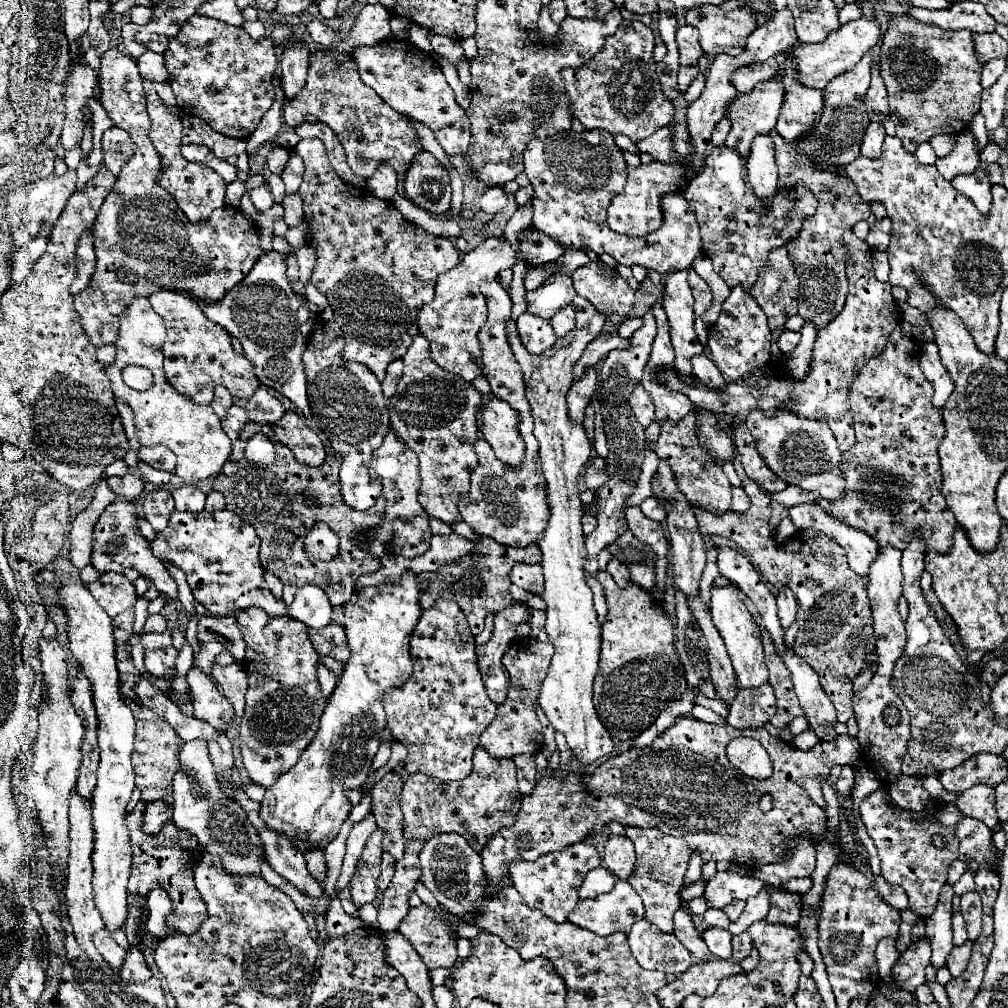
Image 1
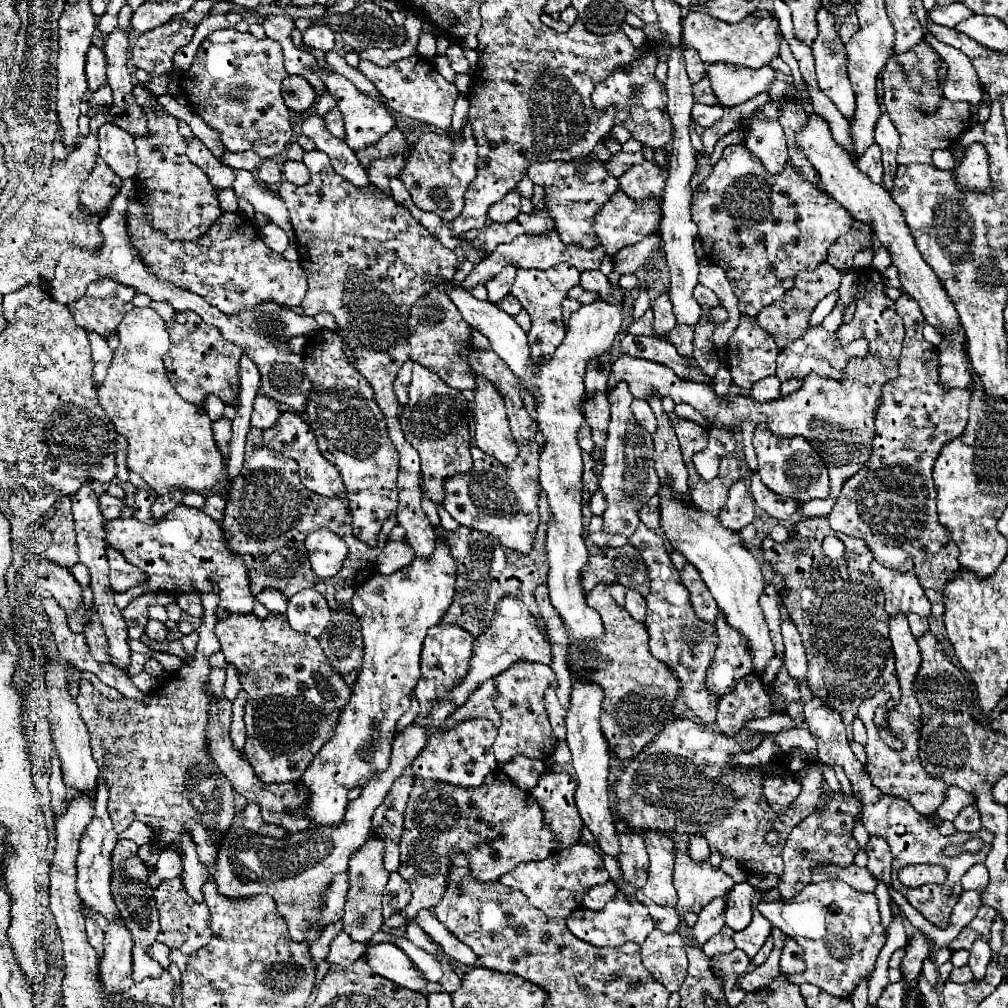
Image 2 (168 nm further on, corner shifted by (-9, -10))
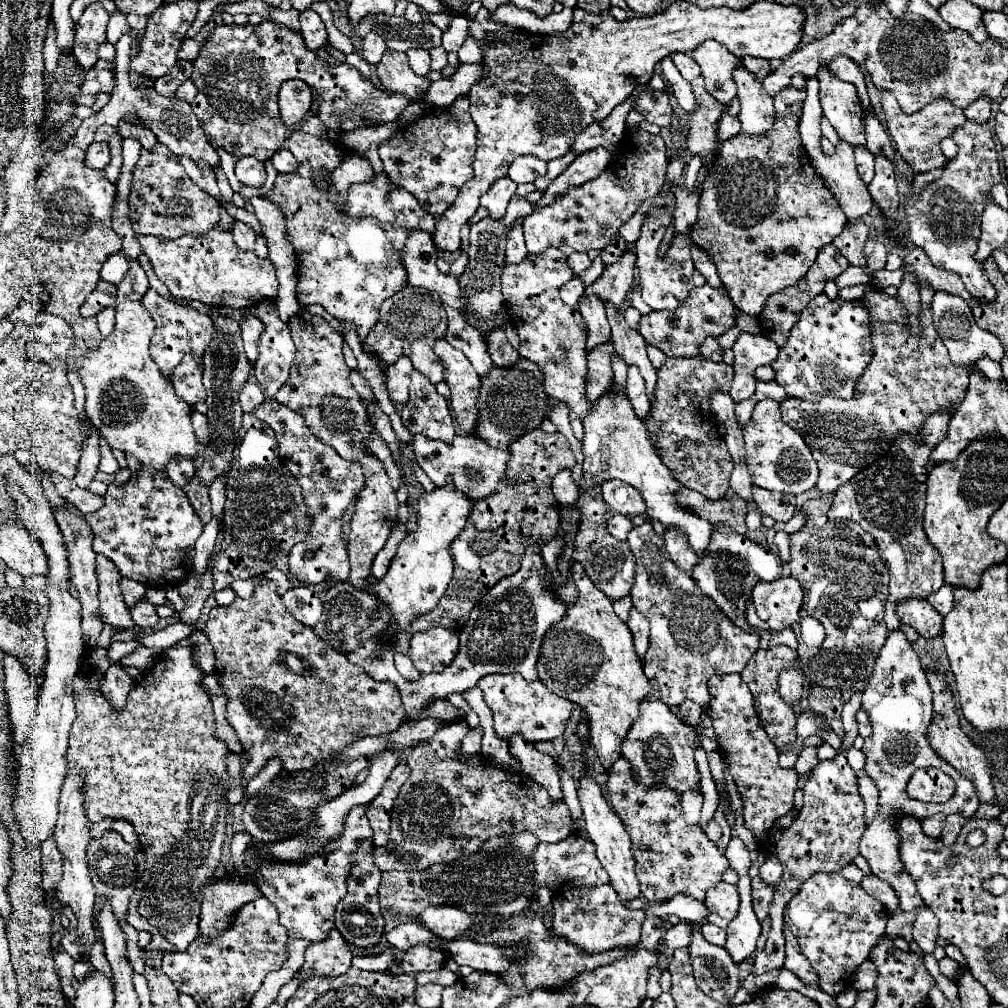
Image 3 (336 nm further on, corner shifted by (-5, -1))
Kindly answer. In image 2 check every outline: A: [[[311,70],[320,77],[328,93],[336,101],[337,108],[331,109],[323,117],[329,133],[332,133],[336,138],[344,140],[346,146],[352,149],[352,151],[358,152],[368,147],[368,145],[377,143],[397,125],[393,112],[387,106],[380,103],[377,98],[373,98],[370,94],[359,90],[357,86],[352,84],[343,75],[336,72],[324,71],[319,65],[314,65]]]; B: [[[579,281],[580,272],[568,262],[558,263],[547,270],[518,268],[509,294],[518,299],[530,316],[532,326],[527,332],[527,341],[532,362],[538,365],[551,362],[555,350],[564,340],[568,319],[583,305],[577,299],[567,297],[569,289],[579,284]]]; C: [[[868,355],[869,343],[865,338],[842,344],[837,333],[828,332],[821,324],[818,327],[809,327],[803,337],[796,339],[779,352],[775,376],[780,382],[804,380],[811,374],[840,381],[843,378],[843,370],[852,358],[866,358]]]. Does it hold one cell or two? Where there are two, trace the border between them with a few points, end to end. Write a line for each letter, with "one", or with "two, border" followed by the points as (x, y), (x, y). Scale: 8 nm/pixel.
A: two, border (336, 108), (339, 110), (343, 122), (343, 139)
B: two, border (566, 297), (561, 303), (562, 320), (565, 324)
C: one

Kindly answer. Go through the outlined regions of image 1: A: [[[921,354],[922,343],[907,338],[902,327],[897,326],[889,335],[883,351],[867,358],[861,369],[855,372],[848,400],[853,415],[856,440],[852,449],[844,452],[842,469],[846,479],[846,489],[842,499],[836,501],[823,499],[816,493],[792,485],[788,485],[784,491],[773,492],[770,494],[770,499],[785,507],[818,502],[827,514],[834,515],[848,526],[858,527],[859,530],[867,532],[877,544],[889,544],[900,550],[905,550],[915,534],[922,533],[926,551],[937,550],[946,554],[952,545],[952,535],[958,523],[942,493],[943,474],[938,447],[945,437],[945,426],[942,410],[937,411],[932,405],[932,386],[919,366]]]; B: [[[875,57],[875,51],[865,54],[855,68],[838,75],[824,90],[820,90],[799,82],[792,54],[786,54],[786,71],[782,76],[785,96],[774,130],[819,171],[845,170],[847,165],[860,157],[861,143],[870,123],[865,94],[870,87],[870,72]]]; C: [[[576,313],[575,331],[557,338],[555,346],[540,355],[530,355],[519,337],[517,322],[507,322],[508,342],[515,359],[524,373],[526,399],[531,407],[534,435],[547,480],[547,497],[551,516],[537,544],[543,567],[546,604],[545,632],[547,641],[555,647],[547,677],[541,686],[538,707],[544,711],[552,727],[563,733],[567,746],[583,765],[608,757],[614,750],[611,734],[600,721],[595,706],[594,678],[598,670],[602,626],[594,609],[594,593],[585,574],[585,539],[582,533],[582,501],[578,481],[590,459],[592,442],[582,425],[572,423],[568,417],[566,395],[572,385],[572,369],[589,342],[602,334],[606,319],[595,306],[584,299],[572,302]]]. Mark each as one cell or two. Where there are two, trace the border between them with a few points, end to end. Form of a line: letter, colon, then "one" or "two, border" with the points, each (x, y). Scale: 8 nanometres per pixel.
A: one
B: two, border (822, 90), (823, 106), (817, 122), (804, 134), (789, 142)
C: one

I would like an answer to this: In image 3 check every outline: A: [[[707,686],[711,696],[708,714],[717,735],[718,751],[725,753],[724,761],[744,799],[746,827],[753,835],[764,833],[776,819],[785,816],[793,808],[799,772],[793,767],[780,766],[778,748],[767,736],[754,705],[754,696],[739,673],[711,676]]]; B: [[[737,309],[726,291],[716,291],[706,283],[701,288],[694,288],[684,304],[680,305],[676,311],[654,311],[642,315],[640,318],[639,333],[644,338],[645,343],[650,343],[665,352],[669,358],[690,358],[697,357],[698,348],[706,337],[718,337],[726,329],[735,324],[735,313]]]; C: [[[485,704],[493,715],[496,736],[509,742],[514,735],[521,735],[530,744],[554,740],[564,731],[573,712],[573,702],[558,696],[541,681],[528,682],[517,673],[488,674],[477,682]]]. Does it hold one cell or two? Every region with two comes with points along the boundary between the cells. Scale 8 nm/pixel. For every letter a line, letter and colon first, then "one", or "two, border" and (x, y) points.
A: one
B: one
C: one

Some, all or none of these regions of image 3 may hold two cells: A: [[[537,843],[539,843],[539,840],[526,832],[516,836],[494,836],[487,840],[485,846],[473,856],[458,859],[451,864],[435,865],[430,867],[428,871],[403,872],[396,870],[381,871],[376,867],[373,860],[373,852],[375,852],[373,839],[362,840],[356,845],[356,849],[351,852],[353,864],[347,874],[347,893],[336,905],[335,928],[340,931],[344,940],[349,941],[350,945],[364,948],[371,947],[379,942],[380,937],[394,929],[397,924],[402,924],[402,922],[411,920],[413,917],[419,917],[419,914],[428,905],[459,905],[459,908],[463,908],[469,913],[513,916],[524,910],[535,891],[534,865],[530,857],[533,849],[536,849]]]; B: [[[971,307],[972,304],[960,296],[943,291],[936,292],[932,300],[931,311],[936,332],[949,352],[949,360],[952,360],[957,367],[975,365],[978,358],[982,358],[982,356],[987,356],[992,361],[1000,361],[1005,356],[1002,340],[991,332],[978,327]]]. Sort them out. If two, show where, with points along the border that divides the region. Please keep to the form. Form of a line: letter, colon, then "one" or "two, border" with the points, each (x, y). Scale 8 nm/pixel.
A: two, border (381, 871), (377, 893), (385, 932)
B: one

